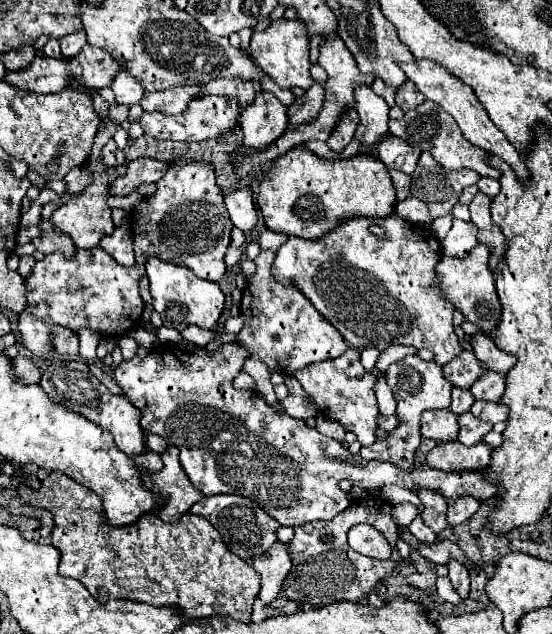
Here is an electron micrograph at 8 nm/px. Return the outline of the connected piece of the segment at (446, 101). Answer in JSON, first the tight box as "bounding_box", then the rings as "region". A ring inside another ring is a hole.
{"bounding_box":[403,59,529,183],"region":[[[415,59],[413,63],[405,63],[403,65],[405,75],[417,85],[417,89],[431,101],[435,101],[437,105],[441,105],[447,113],[451,113],[451,117],[455,119],[455,123],[459,125],[463,137],[467,141],[471,141],[473,145],[491,151],[493,155],[501,157],[505,163],[511,165],[511,169],[517,173],[521,183],[529,183],[527,179],[527,167],[523,167],[523,157],[517,153],[517,149],[505,139],[505,135],[491,123],[487,111],[483,111],[483,105],[479,103],[479,99],[475,99],[475,93],[471,91],[471,87],[467,87],[463,81],[455,79],[455,75],[451,75],[451,71],[439,67],[439,63],[431,61],[431,59]]]}

